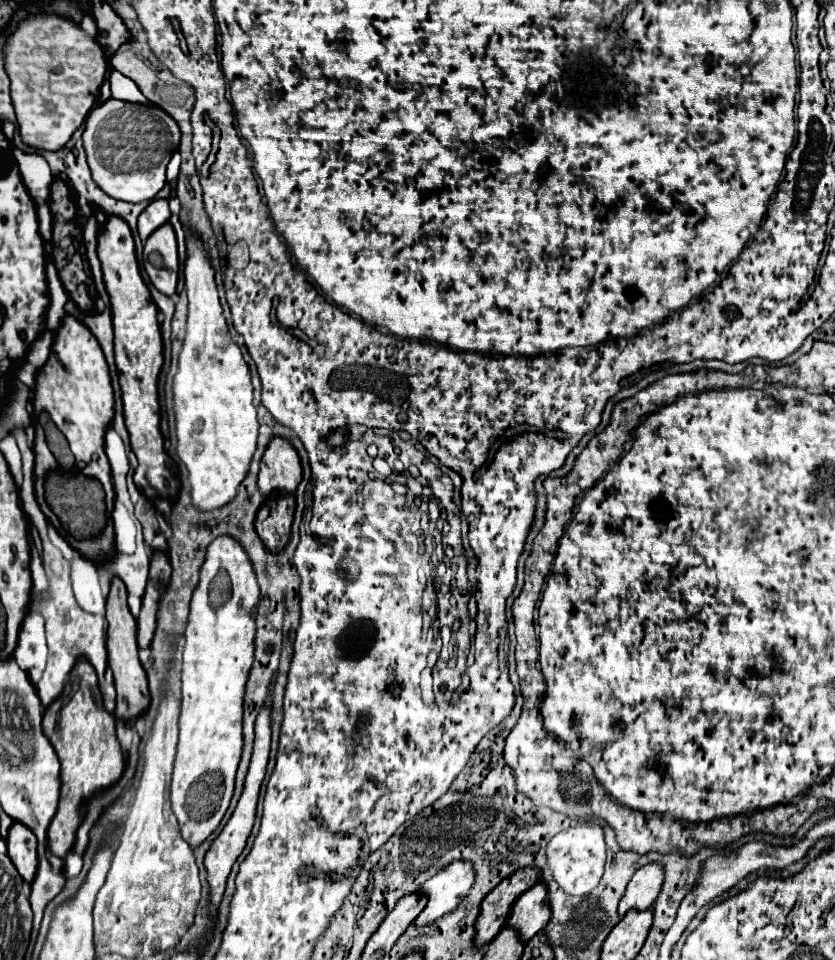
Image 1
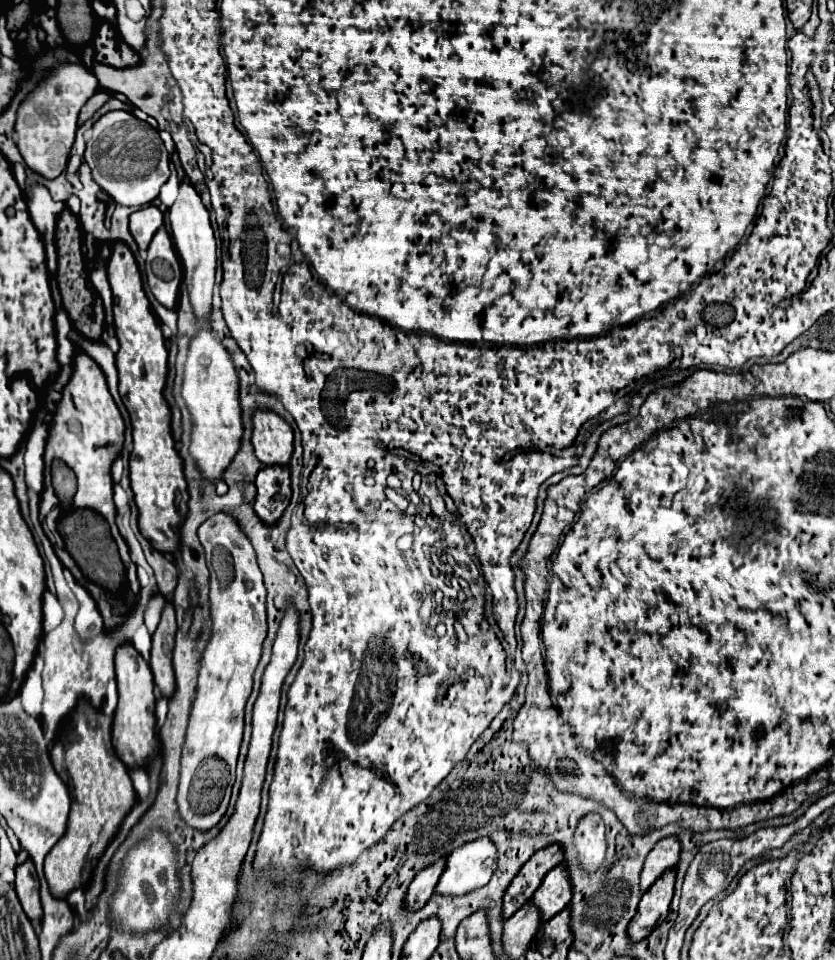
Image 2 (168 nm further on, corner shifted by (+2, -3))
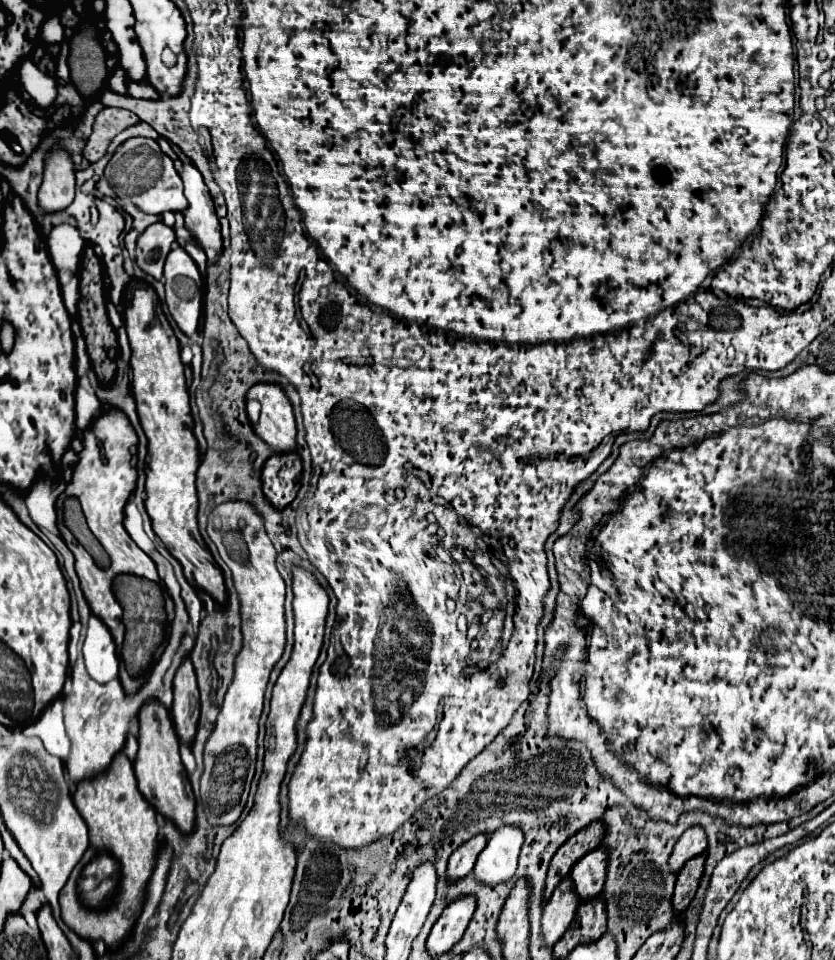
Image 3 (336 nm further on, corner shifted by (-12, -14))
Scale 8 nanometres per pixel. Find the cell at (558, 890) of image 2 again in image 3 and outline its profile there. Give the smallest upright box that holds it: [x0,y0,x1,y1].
[570,846,608,900]

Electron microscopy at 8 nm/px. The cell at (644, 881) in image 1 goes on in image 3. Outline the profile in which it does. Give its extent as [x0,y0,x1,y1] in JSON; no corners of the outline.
[670,826,708,872]

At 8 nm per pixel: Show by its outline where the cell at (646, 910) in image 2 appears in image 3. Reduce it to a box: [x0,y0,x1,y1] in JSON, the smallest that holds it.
[674,852,706,912]

